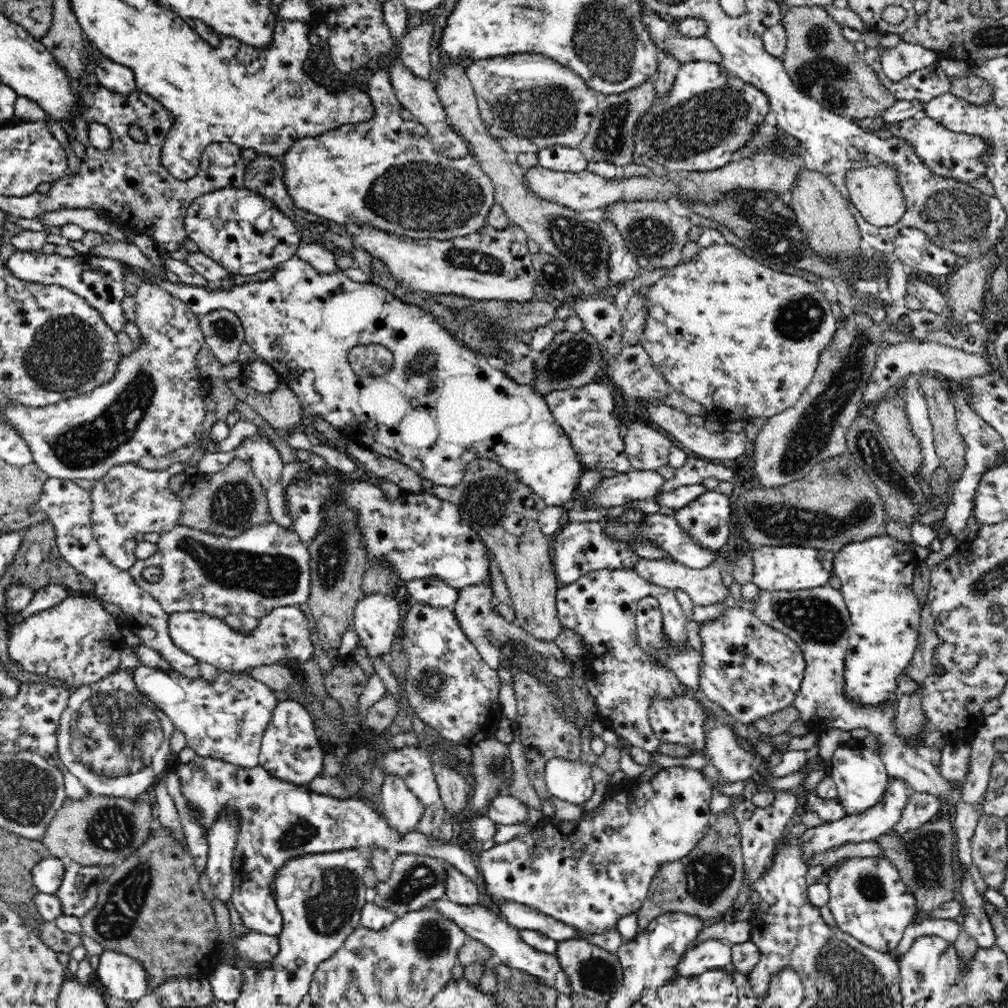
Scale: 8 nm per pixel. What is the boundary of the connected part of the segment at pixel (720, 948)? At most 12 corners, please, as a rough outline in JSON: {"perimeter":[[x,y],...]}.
{"perimeter":[[709,938],[674,966],[678,978],[730,967],[732,944]]}

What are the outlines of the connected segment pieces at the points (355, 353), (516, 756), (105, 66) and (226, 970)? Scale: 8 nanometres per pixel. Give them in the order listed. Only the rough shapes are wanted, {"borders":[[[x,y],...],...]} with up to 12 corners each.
{"borders":[[[381,344],[356,345],[348,354],[360,377],[390,374],[394,353]],[[522,741],[508,746],[514,773],[505,794],[541,810],[540,797],[528,779]],[[103,57],[99,84],[118,94],[137,88],[132,69]],[[228,962],[208,976],[213,997],[233,1004],[243,970]]]}

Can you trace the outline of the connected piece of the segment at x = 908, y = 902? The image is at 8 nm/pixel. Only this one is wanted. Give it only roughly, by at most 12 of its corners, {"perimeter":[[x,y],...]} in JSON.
{"perimeter":[[883,856],[829,871],[828,908],[892,954],[920,914]]}

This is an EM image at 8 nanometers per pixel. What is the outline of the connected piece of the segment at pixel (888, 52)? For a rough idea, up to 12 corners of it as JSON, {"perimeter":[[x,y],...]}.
{"perimeter":[[901,41],[880,48],[881,75],[900,82],[939,61],[937,51]]}

